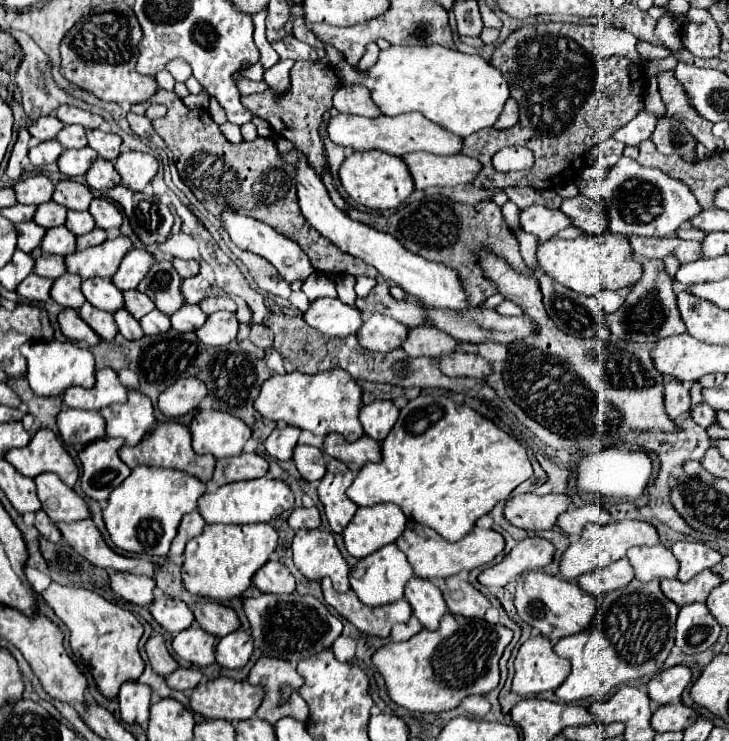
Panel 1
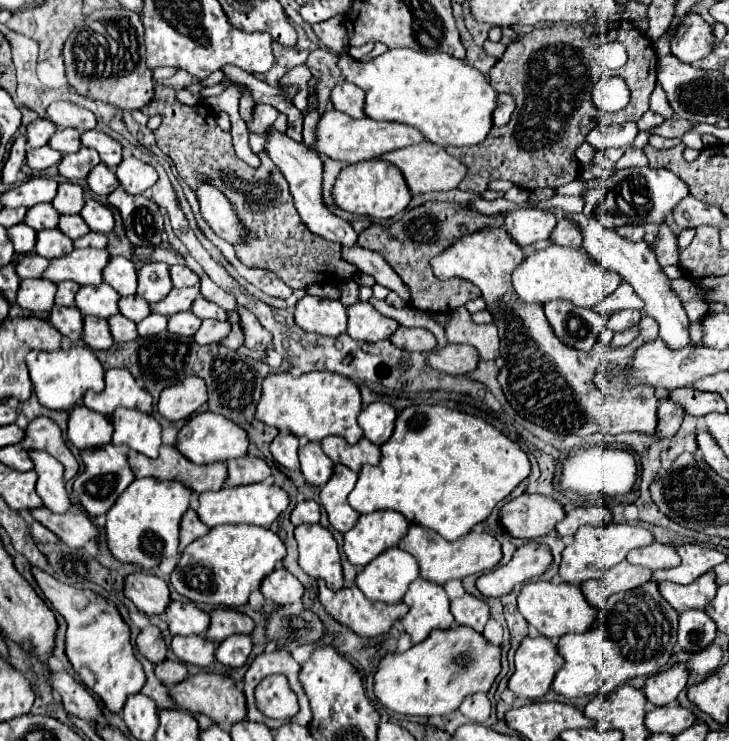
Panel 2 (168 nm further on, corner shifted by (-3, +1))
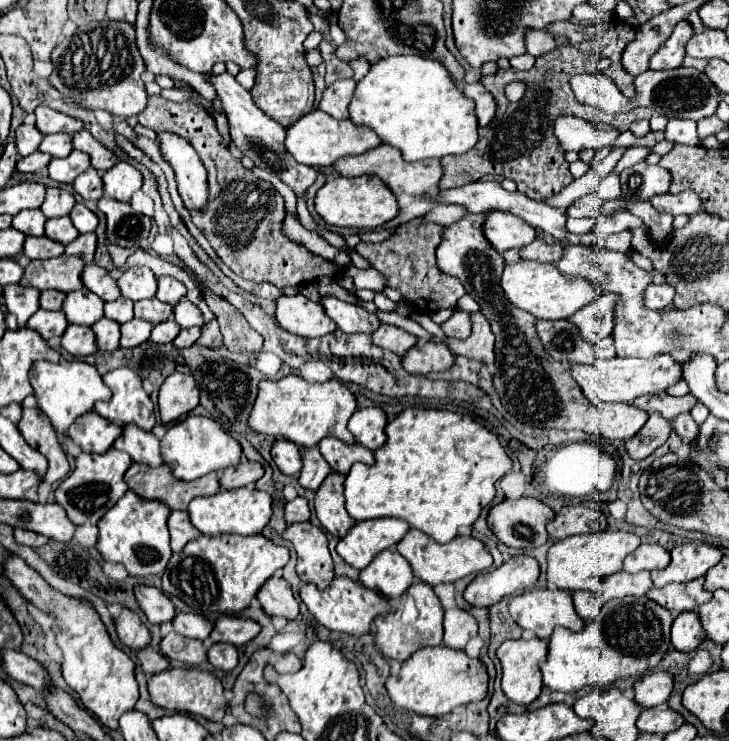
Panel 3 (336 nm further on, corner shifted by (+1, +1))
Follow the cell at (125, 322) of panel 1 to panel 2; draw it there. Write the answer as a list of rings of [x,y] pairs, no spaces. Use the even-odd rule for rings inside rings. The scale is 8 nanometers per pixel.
[[[116,314],[116,316],[110,316],[108,318],[108,324],[110,324],[110,332],[112,332],[112,338],[116,342],[130,342],[138,336],[136,332],[136,322],[128,320],[126,316],[122,314]]]

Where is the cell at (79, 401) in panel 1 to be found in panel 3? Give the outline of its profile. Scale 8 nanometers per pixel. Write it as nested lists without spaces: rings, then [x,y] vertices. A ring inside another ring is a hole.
[[[118,368],[104,376],[104,384],[112,390],[108,402],[96,404],[96,412],[120,424],[136,424],[142,430],[154,428],[154,404],[142,388],[142,380],[130,368]]]

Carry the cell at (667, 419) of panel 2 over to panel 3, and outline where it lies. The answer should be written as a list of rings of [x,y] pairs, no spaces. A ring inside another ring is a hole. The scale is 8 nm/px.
[[[650,414],[644,428],[630,440],[626,440],[626,452],[634,460],[644,460],[650,456],[658,446],[662,446],[672,432],[672,426],[662,416]]]

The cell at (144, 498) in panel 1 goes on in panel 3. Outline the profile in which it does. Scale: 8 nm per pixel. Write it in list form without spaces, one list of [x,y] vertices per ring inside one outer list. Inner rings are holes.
[[[126,492],[122,496],[120,502],[116,502],[116,506],[98,522],[98,552],[102,554],[104,560],[108,562],[116,562],[116,564],[122,564],[126,568],[126,572],[130,576],[136,576],[136,578],[148,578],[148,576],[154,576],[158,572],[162,572],[172,556],[172,550],[170,550],[170,536],[168,536],[168,526],[166,526],[166,520],[168,520],[168,514],[170,510],[164,508],[164,504],[160,502],[144,502],[140,500],[134,492]]]

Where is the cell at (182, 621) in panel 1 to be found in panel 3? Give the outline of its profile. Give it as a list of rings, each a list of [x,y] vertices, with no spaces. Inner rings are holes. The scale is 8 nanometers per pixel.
[[[176,614],[174,618],[174,630],[184,636],[184,638],[196,638],[196,640],[204,640],[210,636],[214,624],[210,620],[206,620],[200,614]]]

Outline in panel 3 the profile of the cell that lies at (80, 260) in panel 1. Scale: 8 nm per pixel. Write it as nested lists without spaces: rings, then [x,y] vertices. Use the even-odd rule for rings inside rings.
[[[56,256],[50,260],[30,260],[30,264],[24,268],[24,276],[20,278],[20,286],[32,286],[36,290],[60,290],[60,292],[72,292],[76,288],[84,288],[80,286],[80,272],[84,268],[82,260],[76,260],[76,256]]]

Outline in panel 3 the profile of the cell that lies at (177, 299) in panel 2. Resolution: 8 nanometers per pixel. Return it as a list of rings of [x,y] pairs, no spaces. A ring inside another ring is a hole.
[[[148,298],[148,300],[138,300],[134,302],[134,318],[146,320],[150,324],[160,324],[172,318],[172,308],[168,304],[160,304],[160,300],[156,298]]]

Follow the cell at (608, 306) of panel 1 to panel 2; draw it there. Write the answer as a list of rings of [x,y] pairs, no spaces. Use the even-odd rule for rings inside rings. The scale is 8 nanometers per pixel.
[[[621,310],[611,315],[607,321],[610,330],[627,330],[632,325],[639,324],[642,312],[638,310]]]

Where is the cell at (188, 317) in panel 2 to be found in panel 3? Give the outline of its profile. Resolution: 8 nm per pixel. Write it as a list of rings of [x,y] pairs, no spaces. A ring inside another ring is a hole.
[[[166,320],[164,324],[156,324],[154,328],[152,328],[152,334],[150,334],[150,342],[154,342],[154,344],[166,344],[166,342],[172,342],[176,336],[178,336],[178,328],[176,328],[176,324],[172,324],[172,320]]]

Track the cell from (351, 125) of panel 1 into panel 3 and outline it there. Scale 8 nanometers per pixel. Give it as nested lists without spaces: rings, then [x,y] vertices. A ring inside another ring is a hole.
[[[318,108],[312,110],[310,114],[304,114],[294,126],[286,128],[286,152],[294,156],[294,160],[298,160],[300,164],[306,166],[332,166],[338,158],[344,156],[354,156],[354,154],[362,154],[372,150],[374,146],[378,146],[380,142],[376,140],[374,132],[368,132],[368,128],[356,128],[356,124],[352,124],[350,120],[336,120],[324,112],[320,112]]]

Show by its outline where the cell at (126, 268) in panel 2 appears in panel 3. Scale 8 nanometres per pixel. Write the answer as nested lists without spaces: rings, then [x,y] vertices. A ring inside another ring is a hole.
[[[96,264],[84,266],[80,278],[82,278],[84,288],[88,288],[96,296],[100,296],[104,302],[112,302],[120,296],[120,290],[116,288],[116,280],[112,280],[110,274]]]

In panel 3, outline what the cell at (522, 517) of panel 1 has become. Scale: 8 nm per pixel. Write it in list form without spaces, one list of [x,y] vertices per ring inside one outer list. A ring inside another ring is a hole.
[[[536,498],[502,500],[488,512],[494,536],[510,548],[536,548],[548,540],[546,524],[554,518],[550,506]]]

